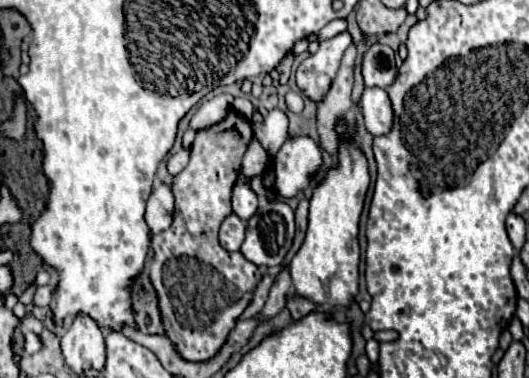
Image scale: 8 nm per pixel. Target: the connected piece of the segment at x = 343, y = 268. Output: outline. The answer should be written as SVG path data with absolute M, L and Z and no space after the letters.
M338 119L336 133L340 137L338 159L326 171L324 179L314 187L310 199L310 217L308 231L300 251L290 263L294 293L314 299L318 305L348 305L358 293L358 221L364 205L364 195L368 191L370 173L368 161L358 145L356 137L350 133L350 125Z

